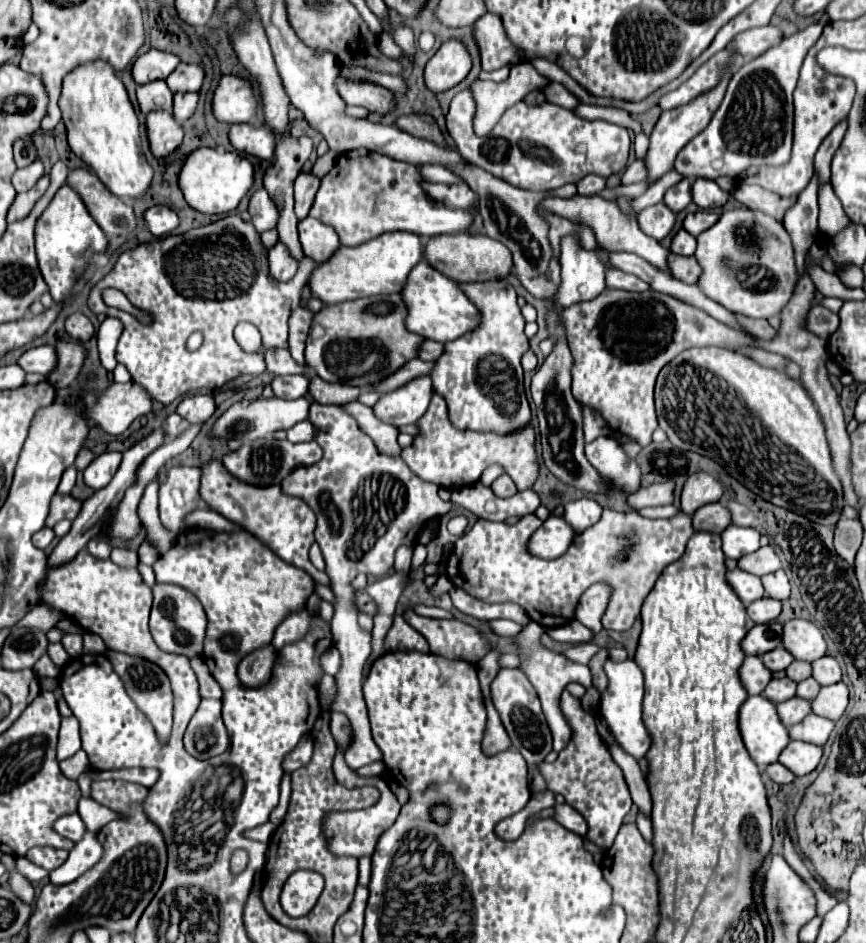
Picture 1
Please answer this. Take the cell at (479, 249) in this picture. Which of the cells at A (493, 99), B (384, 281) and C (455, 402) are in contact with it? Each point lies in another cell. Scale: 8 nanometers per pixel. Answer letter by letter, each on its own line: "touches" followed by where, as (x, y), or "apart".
A: apart
B: touches (423, 249)
C: touches (482, 281)

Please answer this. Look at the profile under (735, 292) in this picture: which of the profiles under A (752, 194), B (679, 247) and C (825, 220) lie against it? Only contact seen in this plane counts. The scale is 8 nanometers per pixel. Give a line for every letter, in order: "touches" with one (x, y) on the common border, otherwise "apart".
A: touches (762, 212)
B: touches (696, 245)
C: apart

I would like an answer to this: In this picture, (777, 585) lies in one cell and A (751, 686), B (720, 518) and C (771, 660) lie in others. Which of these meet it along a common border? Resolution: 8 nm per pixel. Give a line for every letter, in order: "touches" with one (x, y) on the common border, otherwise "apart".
A: apart
B: apart
C: apart

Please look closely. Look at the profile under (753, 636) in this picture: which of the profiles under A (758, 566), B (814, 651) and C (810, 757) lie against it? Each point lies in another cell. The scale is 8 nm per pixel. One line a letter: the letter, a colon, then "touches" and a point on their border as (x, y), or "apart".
A: apart
B: touches (781, 634)
C: apart

